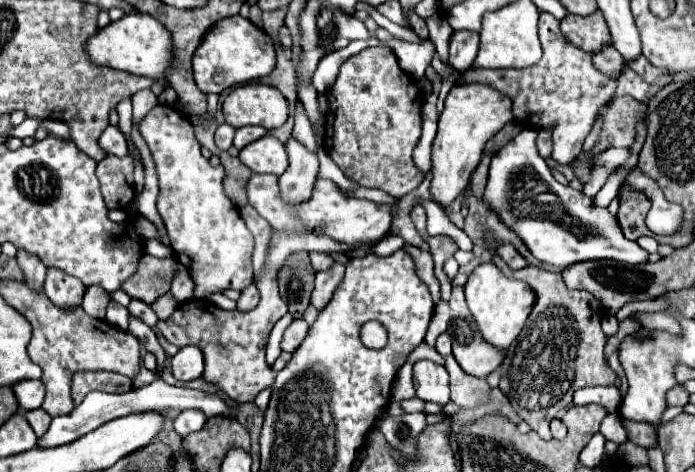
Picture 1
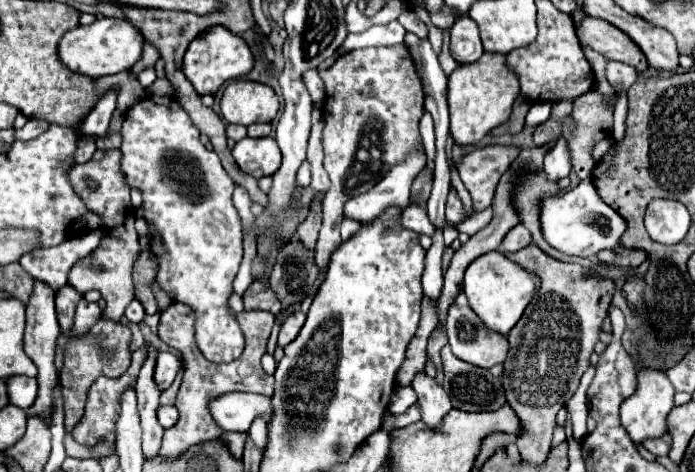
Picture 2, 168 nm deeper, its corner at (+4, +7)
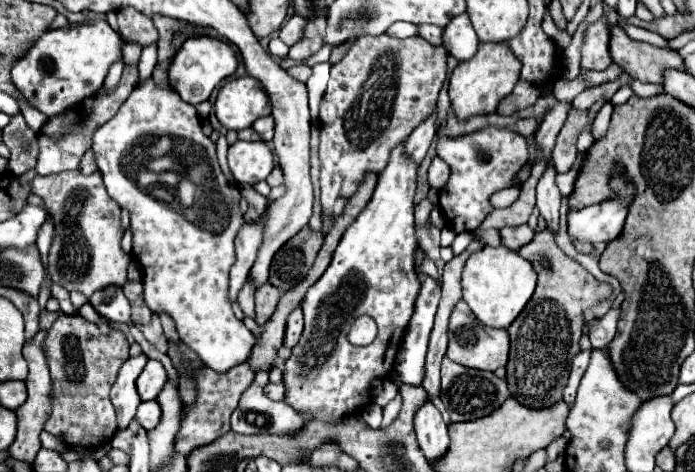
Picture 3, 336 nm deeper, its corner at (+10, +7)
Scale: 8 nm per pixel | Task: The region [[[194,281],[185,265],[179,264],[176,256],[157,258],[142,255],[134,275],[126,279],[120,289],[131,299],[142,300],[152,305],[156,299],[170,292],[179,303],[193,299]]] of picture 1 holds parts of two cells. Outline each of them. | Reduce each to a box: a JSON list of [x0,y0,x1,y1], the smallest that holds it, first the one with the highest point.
[[120,255,176,305],[170,264,194,304]]

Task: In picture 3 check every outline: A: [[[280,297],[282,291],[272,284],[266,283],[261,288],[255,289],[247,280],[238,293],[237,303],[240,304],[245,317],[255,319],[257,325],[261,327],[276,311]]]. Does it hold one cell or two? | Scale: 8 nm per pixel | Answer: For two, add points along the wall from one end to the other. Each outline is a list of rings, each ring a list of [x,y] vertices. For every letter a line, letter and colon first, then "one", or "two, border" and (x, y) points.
A: two, border (255, 289), (254, 304), (255, 318)

